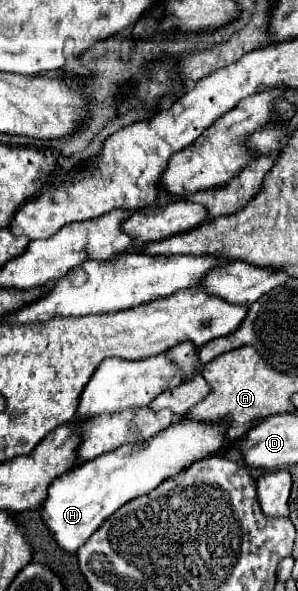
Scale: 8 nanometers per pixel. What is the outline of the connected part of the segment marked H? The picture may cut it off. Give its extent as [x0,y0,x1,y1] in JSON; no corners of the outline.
[41,419,229,553]

